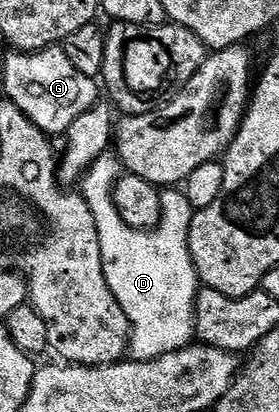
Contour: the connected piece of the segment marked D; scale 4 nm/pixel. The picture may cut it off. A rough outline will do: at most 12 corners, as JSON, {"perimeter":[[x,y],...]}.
{"perimeter":[[119,159],[80,193],[104,276],[130,321],[129,357],[196,338],[200,283],[185,193],[162,194],[154,230],[116,212]]}

